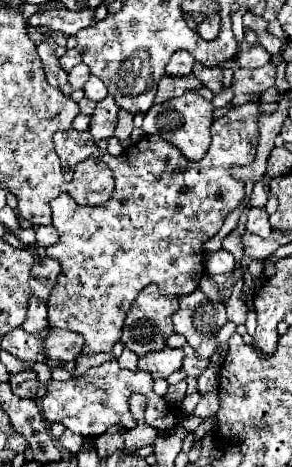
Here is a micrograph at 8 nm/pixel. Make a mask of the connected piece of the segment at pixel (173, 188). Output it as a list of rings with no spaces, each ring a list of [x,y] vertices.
[[[246,102],[244,106],[238,106],[238,108],[232,108],[228,110],[220,120],[216,120],[211,126],[212,141],[206,156],[200,160],[200,162],[192,162],[188,158],[184,158],[180,154],[180,150],[176,146],[172,146],[170,142],[162,140],[160,136],[148,136],[148,138],[142,138],[140,142],[136,142],[134,146],[130,146],[126,152],[122,152],[120,156],[110,156],[108,152],[98,152],[96,144],[90,140],[90,136],[86,132],[76,132],[76,130],[66,130],[66,132],[56,132],[54,134],[54,146],[56,146],[56,154],[62,162],[62,171],[66,182],[72,182],[72,176],[74,176],[74,168],[76,164],[80,164],[82,160],[86,158],[96,158],[96,160],[102,160],[114,174],[114,182],[116,182],[116,188],[114,188],[114,194],[110,198],[108,204],[104,206],[96,206],[96,208],[88,208],[88,206],[80,206],[74,202],[74,198],[70,194],[60,194],[58,198],[54,198],[50,202],[52,206],[52,224],[54,228],[58,230],[60,234],[60,240],[46,248],[46,254],[52,256],[60,266],[62,266],[62,274],[50,294],[50,302],[48,302],[48,322],[50,322],[50,328],[64,328],[64,330],[72,330],[76,334],[80,334],[84,338],[84,348],[82,348],[82,354],[96,354],[96,352],[110,352],[112,346],[120,340],[120,332],[122,332],[122,326],[124,326],[124,318],[126,318],[126,312],[128,308],[132,306],[134,298],[138,296],[138,292],[150,284],[150,282],[156,282],[158,288],[160,288],[160,294],[164,296],[186,296],[186,294],[192,294],[196,288],[198,288],[198,282],[202,280],[206,268],[204,268],[204,258],[206,258],[206,252],[204,252],[204,244],[208,242],[208,238],[212,238],[224,224],[224,218],[236,210],[240,206],[240,202],[244,200],[244,184],[234,180],[228,172],[230,166],[246,166],[254,160],[256,156],[256,146],[258,146],[258,140],[260,140],[260,130],[258,130],[258,120],[260,120],[260,102]]]

